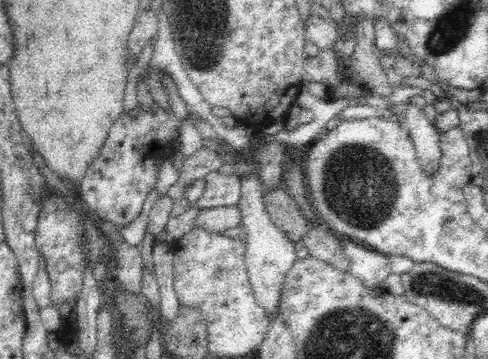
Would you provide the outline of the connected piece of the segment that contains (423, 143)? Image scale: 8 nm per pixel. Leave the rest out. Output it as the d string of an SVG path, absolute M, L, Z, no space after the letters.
M410 98L403 106L409 137L418 155L420 169L431 175L437 171L441 159L440 134L435 128L435 123L429 122L424 111L410 103Z

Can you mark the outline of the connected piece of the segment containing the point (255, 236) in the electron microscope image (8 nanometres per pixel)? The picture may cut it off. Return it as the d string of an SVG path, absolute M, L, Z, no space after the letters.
M248 174L241 178L241 197L238 208L241 212L242 229L245 231L245 265L247 275L259 307L264 309L269 319L280 312L281 290L286 273L297 261L294 241L291 241L269 217L263 203L264 192L257 176Z

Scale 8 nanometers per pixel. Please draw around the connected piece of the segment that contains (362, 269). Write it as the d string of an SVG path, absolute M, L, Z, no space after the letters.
M339 237L339 243L344 256L349 260L350 273L360 279L361 283L370 287L370 289L382 287L385 278L392 273L389 257L346 237Z

